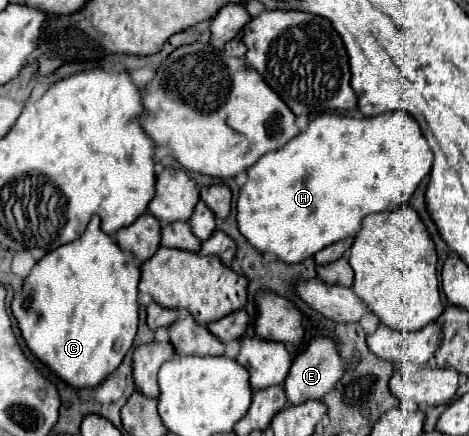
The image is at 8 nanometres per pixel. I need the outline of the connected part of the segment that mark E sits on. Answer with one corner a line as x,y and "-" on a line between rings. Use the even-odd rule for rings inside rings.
315,335
311,337
309,345
293,359
289,375
285,379
285,393
291,405
299,405
307,399
321,399
323,395
327,395
329,391
335,389
335,385
341,381
345,371
345,359
341,359
337,341
329,335

